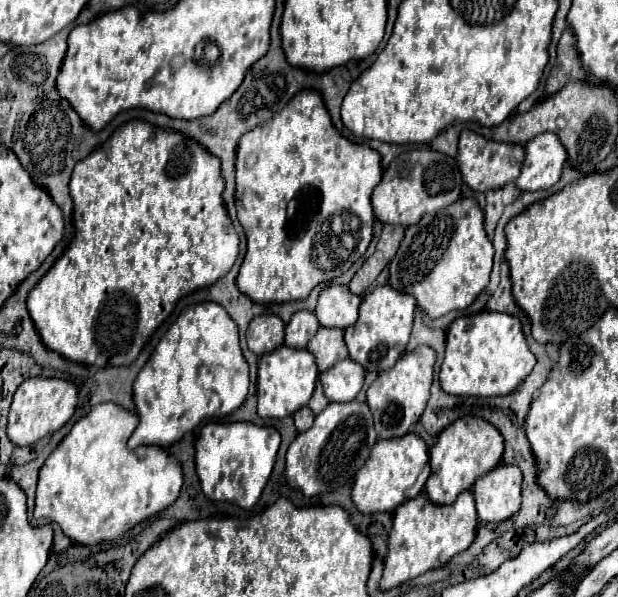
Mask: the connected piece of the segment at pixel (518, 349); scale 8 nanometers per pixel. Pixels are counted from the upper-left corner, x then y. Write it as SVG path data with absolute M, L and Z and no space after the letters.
M477 312L461 316L447 328L447 350L439 370L441 390L453 396L505 396L513 392L533 370L531 354L521 322L503 312Z

